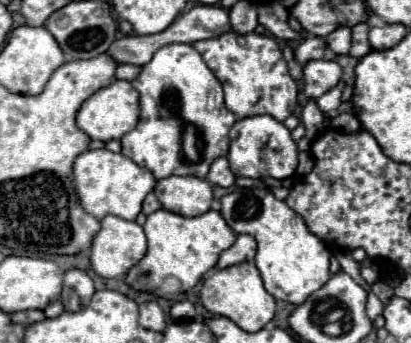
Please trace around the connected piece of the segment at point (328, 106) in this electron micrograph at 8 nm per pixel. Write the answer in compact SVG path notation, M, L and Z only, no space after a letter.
M342 84L328 90L320 98L316 100L316 104L323 112L330 112L338 109L341 105Z

